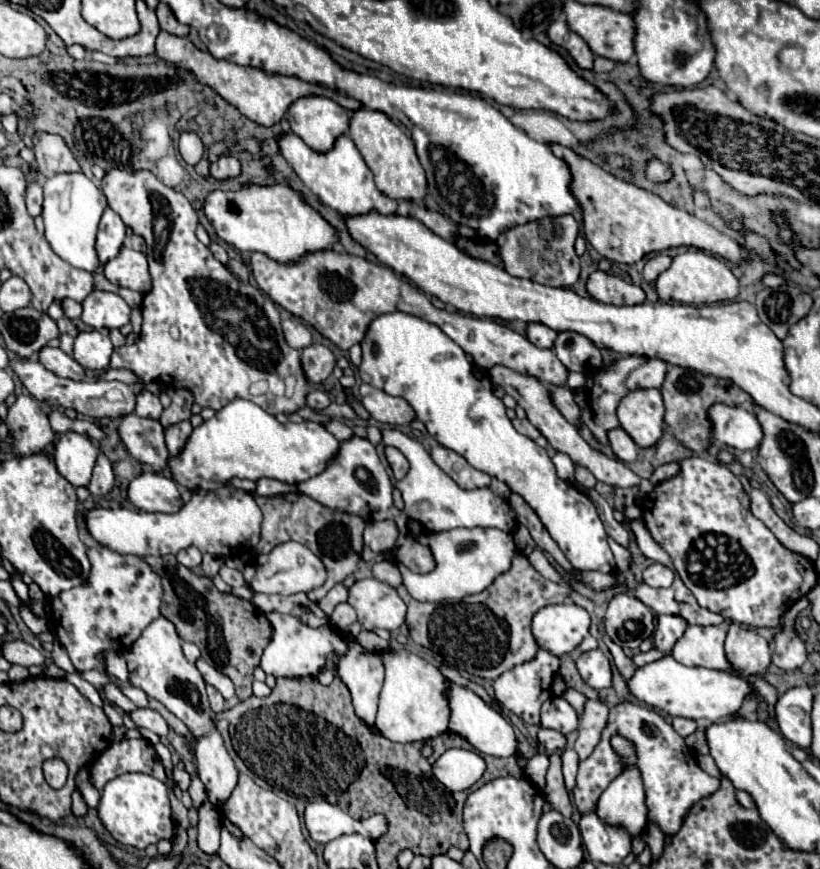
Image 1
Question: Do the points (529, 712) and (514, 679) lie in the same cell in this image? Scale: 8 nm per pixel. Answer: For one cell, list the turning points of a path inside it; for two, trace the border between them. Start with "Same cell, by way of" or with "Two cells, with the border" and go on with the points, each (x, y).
Same cell, by way of (524, 694)

